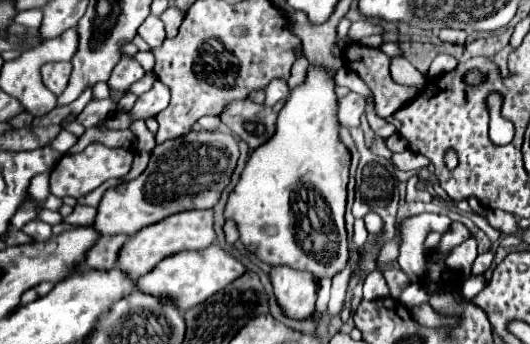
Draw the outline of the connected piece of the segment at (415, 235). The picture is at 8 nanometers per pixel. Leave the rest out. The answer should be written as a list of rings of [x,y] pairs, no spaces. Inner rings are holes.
[[[419,214],[413,218],[407,218],[401,224],[401,252],[399,252],[399,266],[401,270],[411,278],[411,282],[423,284],[423,268],[427,268],[427,254],[423,248],[425,236],[435,230],[435,232],[447,232],[451,228],[453,220],[449,216],[439,216],[439,214]]]

